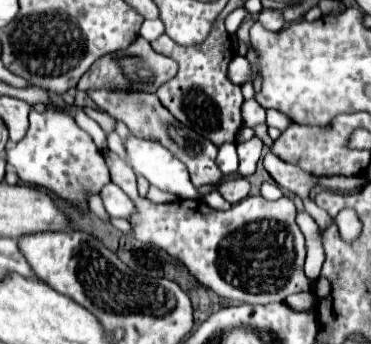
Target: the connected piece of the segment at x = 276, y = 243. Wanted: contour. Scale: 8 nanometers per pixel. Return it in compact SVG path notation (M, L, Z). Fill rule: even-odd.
M106 152L104 158L110 168L112 182L118 184L136 202L138 212L130 216L130 222L134 224L134 238L139 244L156 246L159 250L168 252L172 258L180 260L202 286L210 288L220 298L248 304L270 304L284 302L286 296L294 292L312 290L312 280L304 274L304 236L296 224L296 206L288 196L282 196L274 202L264 200L262 196L248 196L226 212L210 208L204 200L176 200L170 204L152 204L150 200L138 196L136 174L122 158L118 158L114 152Z

